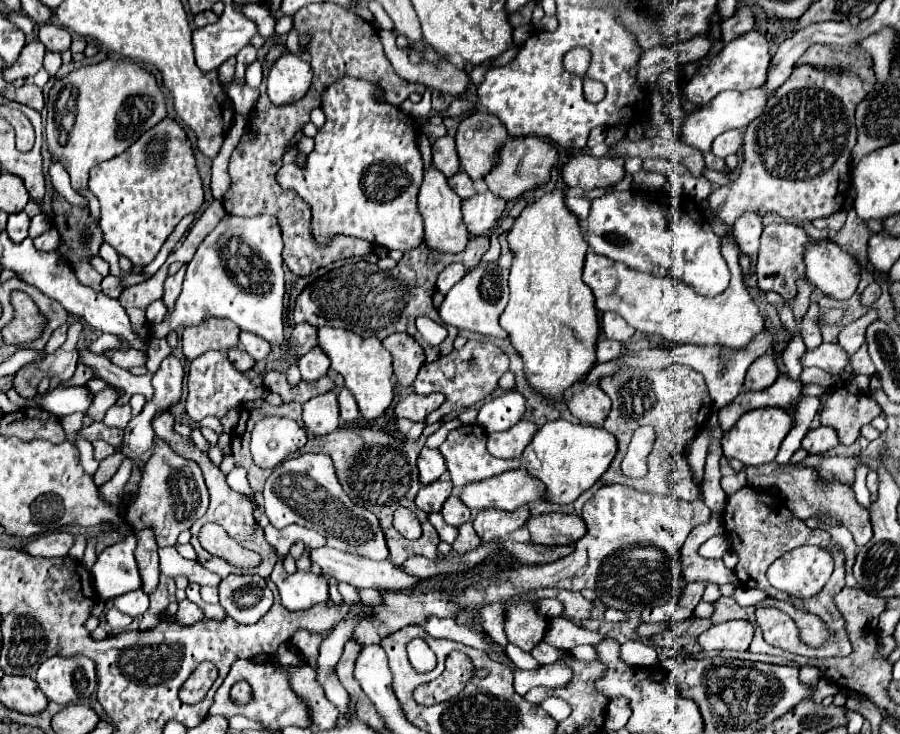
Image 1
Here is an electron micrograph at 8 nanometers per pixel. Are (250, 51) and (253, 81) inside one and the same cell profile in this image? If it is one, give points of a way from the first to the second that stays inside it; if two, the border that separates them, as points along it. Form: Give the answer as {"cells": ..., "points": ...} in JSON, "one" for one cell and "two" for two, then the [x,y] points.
{"cells":"two","points":[[245,84],[246,69],[252,63],[254,63],[254,61],[257,61]]}

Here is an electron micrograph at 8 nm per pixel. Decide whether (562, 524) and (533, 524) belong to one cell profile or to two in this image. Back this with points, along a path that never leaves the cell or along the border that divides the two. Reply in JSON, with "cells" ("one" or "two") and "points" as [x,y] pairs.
{"cells":"one","points":[[548,530]]}

